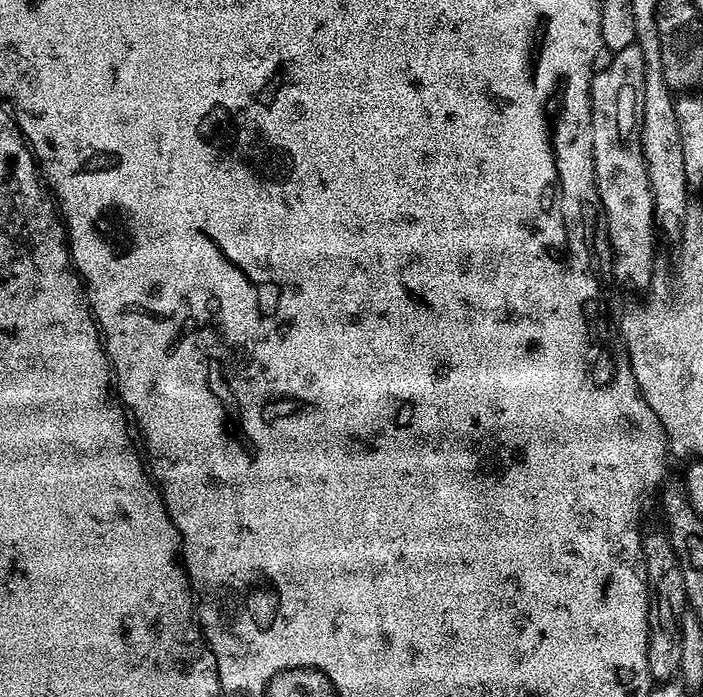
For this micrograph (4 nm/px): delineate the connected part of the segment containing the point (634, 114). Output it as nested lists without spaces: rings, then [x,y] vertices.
[[[631,44],[626,50],[614,52],[614,62],[606,70],[592,78],[592,157],[596,175],[596,193],[600,199],[602,228],[608,231],[608,244],[612,247],[612,272],[620,284],[628,288],[647,289],[652,277],[652,187],[648,185],[646,166],[640,149],[640,124],[642,102],[646,94],[646,62],[642,62],[642,50]]]

